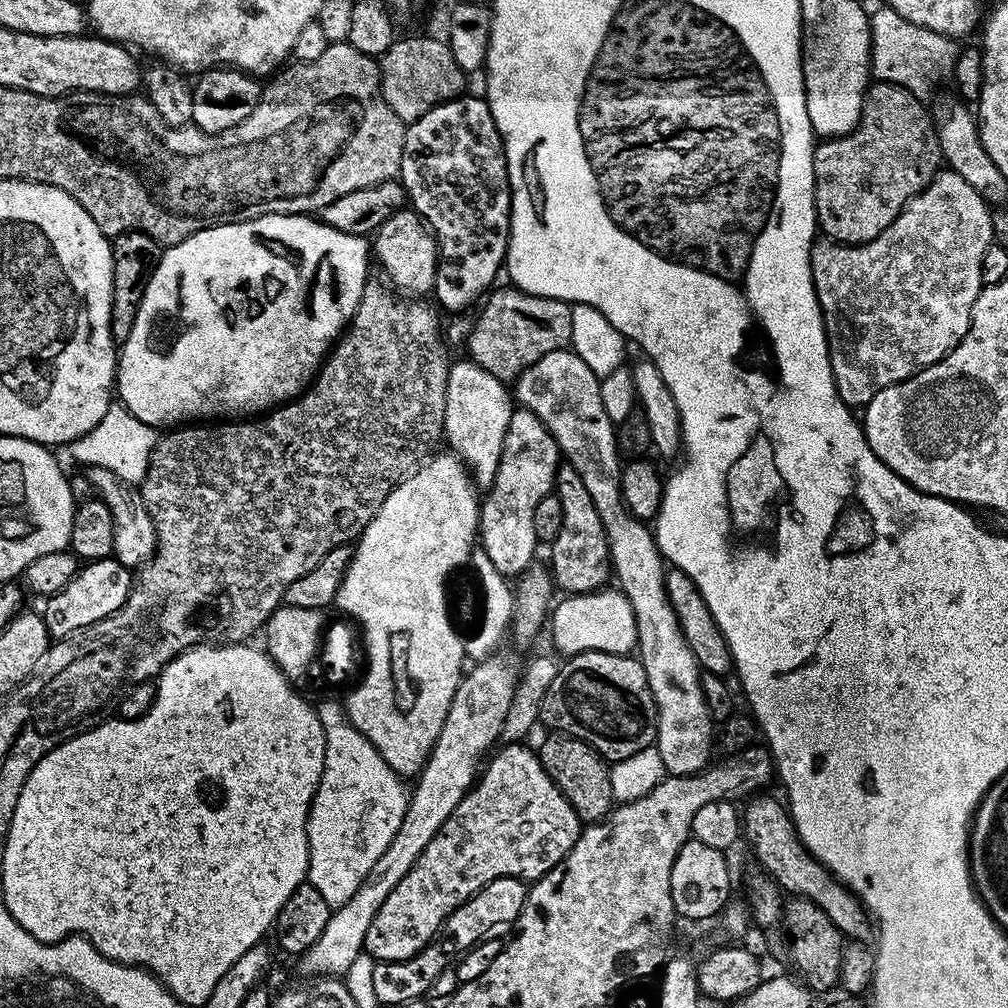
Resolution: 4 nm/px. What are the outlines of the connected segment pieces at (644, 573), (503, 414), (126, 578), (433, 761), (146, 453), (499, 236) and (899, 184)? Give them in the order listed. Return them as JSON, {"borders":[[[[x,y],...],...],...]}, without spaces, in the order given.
{"borders":[[[[559,348],[550,354],[546,354],[542,358],[538,358],[538,362],[531,364],[521,376],[517,376],[514,381],[514,400],[517,405],[523,406],[527,411],[534,413],[539,420],[548,427],[548,433],[556,440],[556,444],[560,448],[561,457],[566,461],[567,467],[573,468],[578,474],[578,478],[582,478],[582,486],[586,486],[586,494],[590,494],[590,502],[594,502],[594,510],[598,510],[598,518],[600,524],[604,527],[604,533],[608,539],[608,559],[610,561],[611,571],[614,573],[615,583],[621,592],[624,593],[630,602],[630,606],[634,612],[634,622],[637,623],[637,642],[636,648],[638,649],[638,659],[641,666],[646,670],[646,678],[648,685],[652,691],[652,697],[656,703],[656,742],[655,747],[658,754],[662,754],[662,762],[664,763],[665,773],[673,776],[689,776],[695,772],[700,772],[703,768],[708,767],[710,761],[713,759],[712,752],[714,753],[714,721],[708,714],[708,707],[704,705],[704,695],[700,686],[700,663],[694,658],[694,654],[690,650],[690,646],[686,642],[686,638],[680,629],[678,618],[674,614],[674,606],[670,606],[670,598],[664,589],[664,574],[666,571],[666,561],[660,555],[660,548],[656,544],[656,537],[653,529],[649,527],[645,521],[640,520],[632,514],[628,509],[628,505],[624,503],[624,495],[620,489],[620,473],[622,471],[622,457],[619,448],[616,447],[616,428],[612,423],[612,419],[606,414],[606,410],[602,407],[602,394],[600,393],[601,377],[594,374],[594,370],[590,370],[590,366],[586,366],[586,362],[582,362],[582,358],[578,358],[578,354],[568,348]]],[[[466,358],[461,360],[458,363],[455,361],[448,369],[444,438],[470,471],[471,479],[477,485],[491,486],[496,482],[506,430],[509,429],[514,411],[514,400],[503,381],[494,378],[472,361]]],[[[116,559],[93,560],[85,563],[65,588],[43,601],[42,615],[48,627],[49,637],[68,636],[74,630],[82,630],[117,612],[130,594],[133,579],[130,568],[120,564]]],[[[496,658],[481,660],[474,668],[476,669],[472,673],[469,671],[461,679],[454,694],[454,702],[450,702],[450,714],[446,714],[446,722],[442,722],[442,734],[438,734],[438,742],[434,742],[423,772],[415,777],[406,806],[406,818],[402,818],[402,826],[398,826],[394,842],[390,842],[382,858],[374,862],[370,874],[366,874],[354,898],[333,911],[330,922],[326,922],[322,938],[318,938],[318,942],[314,942],[314,946],[310,946],[310,950],[299,957],[298,964],[308,975],[305,977],[340,978],[350,970],[350,962],[354,962],[354,958],[364,952],[366,930],[370,930],[374,914],[378,914],[382,902],[386,902],[390,895],[390,890],[394,890],[394,886],[398,886],[398,882],[406,878],[410,866],[414,866],[418,854],[426,850],[430,838],[434,838],[434,834],[442,830],[442,822],[446,822],[446,818],[454,814],[458,802],[462,802],[474,783],[474,777],[485,759],[484,751],[500,740],[500,731],[514,698],[517,669],[512,669],[506,661]]],[[[116,402],[109,406],[106,414],[102,414],[102,422],[98,422],[94,430],[72,441],[70,451],[73,458],[82,466],[105,467],[106,470],[112,470],[118,478],[124,479],[126,483],[136,486],[144,479],[157,439],[157,429],[146,422],[138,422],[138,418],[130,414],[130,410],[126,410],[123,404]]],[[[461,94],[454,100],[447,100],[422,114],[414,123],[407,125],[404,129],[404,145],[402,146],[402,162],[398,179],[404,185],[404,195],[412,211],[417,212],[424,219],[425,224],[432,230],[433,236],[436,237],[436,251],[438,253],[438,263],[436,265],[436,287],[434,289],[435,303],[445,308],[452,314],[460,314],[463,308],[468,308],[476,299],[479,301],[485,295],[484,288],[491,289],[492,283],[496,280],[496,275],[501,275],[502,269],[506,264],[508,254],[508,235],[512,225],[512,187],[508,181],[508,159],[504,153],[504,139],[500,136],[498,126],[492,117],[492,111],[488,105],[487,99],[476,96]]],[[[873,83],[867,90],[860,120],[856,128],[847,136],[824,138],[815,145],[812,154],[812,169],[814,170],[814,194],[816,195],[816,223],[819,231],[827,239],[835,240],[837,244],[845,246],[868,244],[874,238],[878,238],[878,234],[882,234],[882,230],[886,230],[886,226],[890,226],[890,222],[894,222],[894,218],[898,218],[898,214],[910,202],[910,198],[914,198],[922,192],[926,185],[935,178],[936,173],[941,171],[942,157],[940,154],[940,139],[936,133],[937,121],[934,116],[931,116],[924,109],[924,104],[925,101],[921,97],[915,96],[910,89],[903,88],[900,84]]]]}

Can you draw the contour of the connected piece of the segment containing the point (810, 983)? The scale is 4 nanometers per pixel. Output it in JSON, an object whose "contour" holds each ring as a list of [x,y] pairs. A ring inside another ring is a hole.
{"contour":[[[801,896],[789,899],[784,905],[783,931],[786,933],[786,948],[792,955],[792,964],[797,968],[799,979],[813,993],[819,994],[827,988],[836,988],[840,983],[840,967],[846,937],[826,918],[826,914],[812,900]]]}

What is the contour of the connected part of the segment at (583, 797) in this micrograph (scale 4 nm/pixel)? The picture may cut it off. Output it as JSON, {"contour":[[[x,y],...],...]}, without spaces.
{"contour":[[[553,731],[541,742],[538,755],[546,774],[570,802],[574,814],[581,822],[604,819],[614,807],[610,786],[610,764],[589,744],[563,732]]]}

